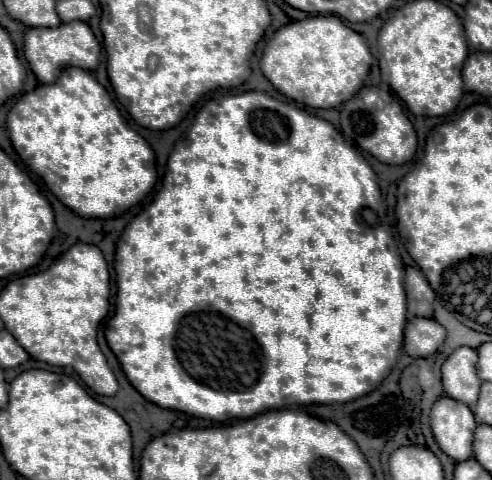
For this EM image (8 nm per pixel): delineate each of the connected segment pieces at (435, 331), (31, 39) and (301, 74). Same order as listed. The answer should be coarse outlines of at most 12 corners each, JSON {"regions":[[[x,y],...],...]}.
{"regions":[[[410,317],[404,351],[410,357],[436,353],[446,329],[428,317]],[[84,21],[32,27],[24,55],[40,83],[64,67],[98,67]],[[336,15],[280,27],[260,69],[316,109],[364,85],[366,39]]]}

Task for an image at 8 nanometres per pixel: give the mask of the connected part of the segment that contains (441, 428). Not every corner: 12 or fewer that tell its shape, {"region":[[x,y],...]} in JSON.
{"region":[[442,395],[430,413],[440,449],[472,457],[476,429],[466,403]]}

